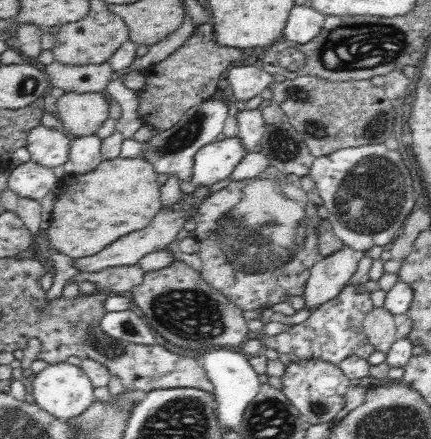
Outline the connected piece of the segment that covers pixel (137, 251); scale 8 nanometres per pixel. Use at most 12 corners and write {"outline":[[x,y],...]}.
{"outline":[[211,186],[165,206],[142,230],[121,236],[96,256],[76,259],[84,272],[134,266],[167,250],[193,220]]}

